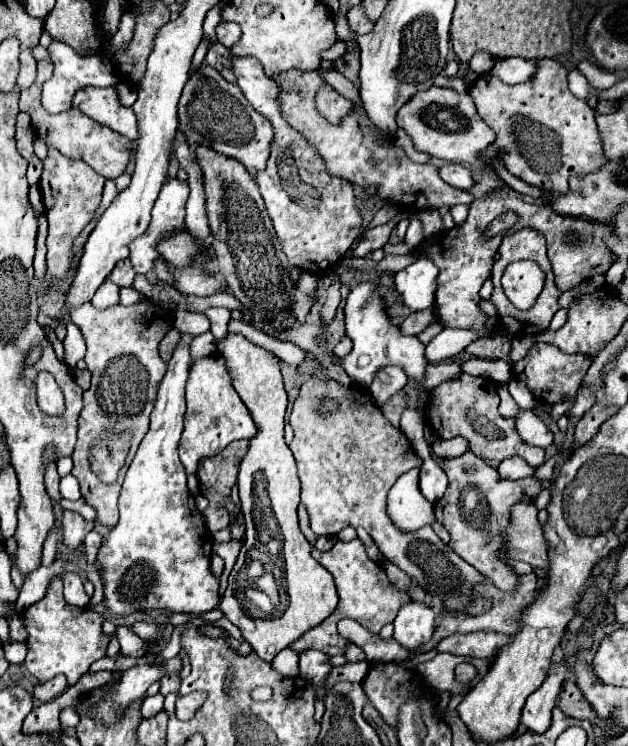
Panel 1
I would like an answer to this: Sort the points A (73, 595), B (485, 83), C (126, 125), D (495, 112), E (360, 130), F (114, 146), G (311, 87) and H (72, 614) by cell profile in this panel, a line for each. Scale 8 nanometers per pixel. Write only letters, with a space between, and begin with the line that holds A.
A
B D
C
E G
F
H

